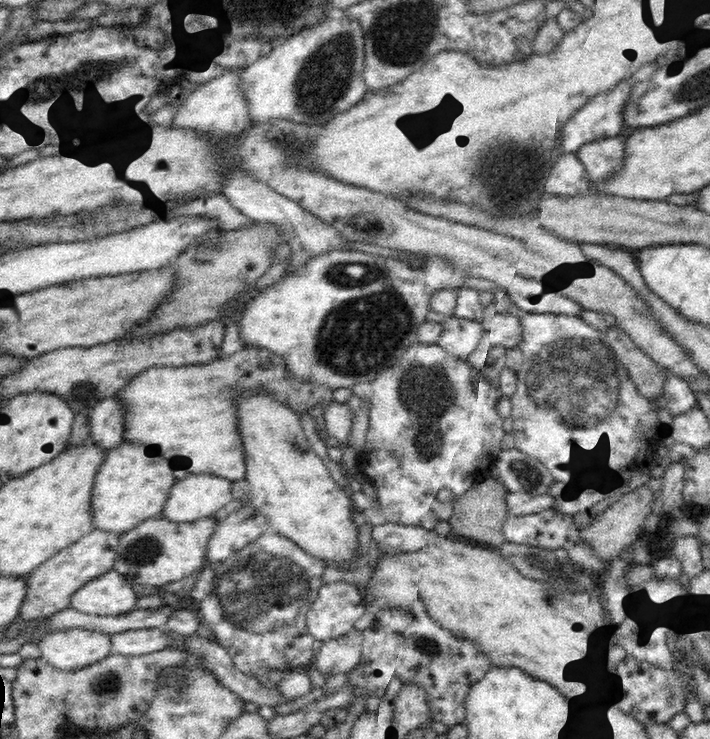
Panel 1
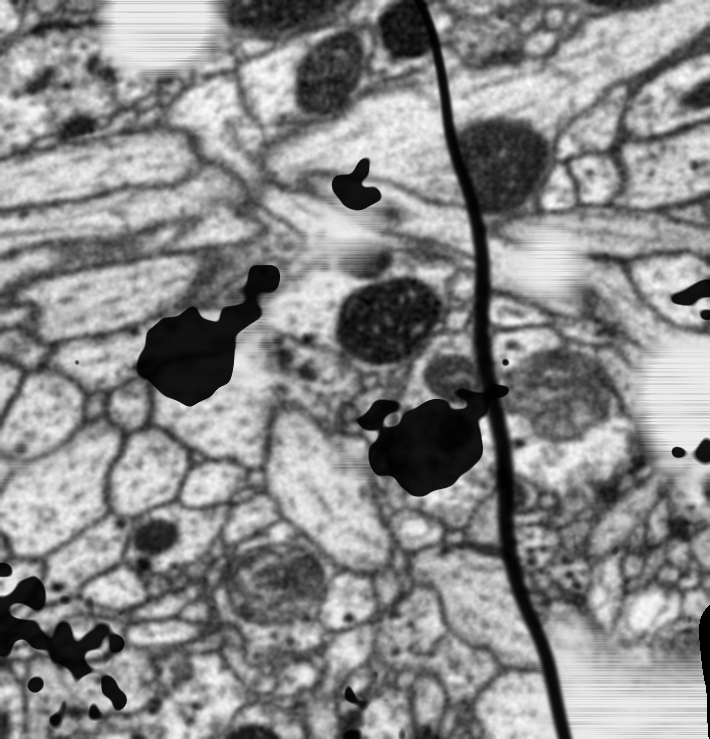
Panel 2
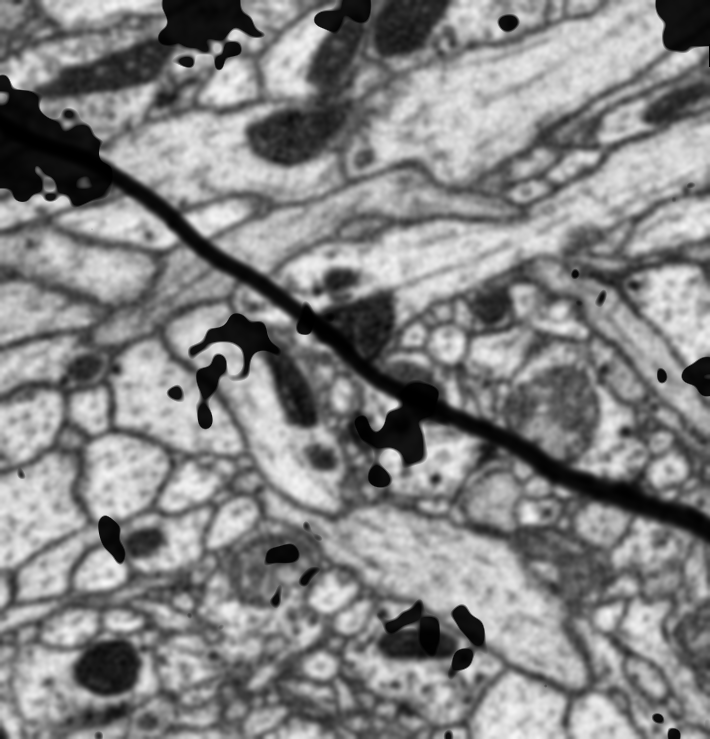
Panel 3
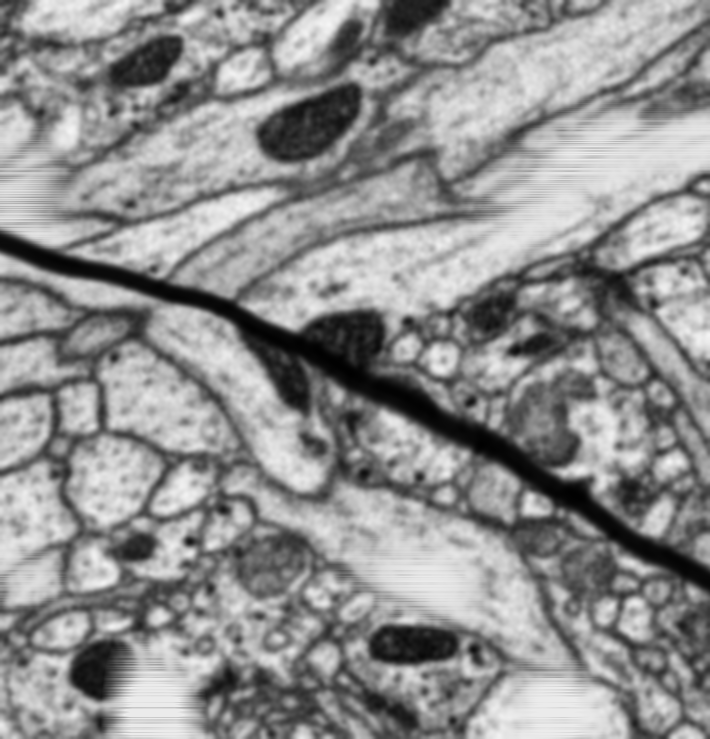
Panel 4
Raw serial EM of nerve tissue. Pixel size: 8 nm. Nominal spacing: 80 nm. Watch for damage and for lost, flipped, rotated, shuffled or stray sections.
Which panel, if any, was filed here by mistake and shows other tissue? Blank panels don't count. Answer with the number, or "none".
none

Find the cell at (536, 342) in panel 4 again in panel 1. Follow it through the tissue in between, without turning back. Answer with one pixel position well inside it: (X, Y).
(500, 330)

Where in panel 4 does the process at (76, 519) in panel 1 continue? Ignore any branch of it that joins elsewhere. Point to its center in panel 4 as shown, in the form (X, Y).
(14, 516)

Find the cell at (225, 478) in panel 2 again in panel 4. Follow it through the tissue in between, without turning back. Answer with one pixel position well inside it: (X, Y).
(185, 486)

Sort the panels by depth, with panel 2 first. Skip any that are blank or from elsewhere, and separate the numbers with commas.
2, 1, 3, 4

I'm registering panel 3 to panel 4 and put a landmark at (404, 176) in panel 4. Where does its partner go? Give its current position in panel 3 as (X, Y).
(404, 173)

